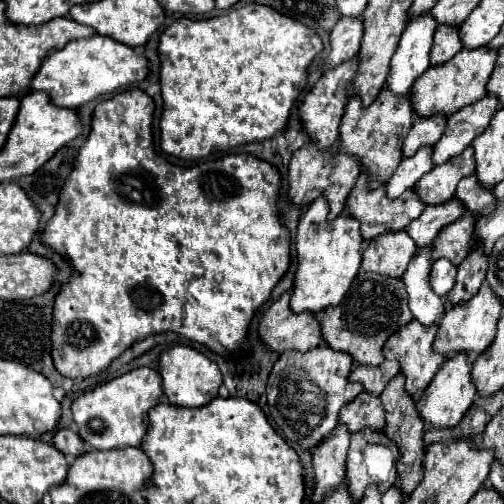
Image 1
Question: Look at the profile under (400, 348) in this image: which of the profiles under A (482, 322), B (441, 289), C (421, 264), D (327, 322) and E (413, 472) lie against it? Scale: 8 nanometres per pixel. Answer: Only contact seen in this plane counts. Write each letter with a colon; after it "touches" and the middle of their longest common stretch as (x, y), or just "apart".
A: touches (433, 343)
B: apart
C: touches (424, 323)
D: touches (391, 335)
E: touches (405, 386)

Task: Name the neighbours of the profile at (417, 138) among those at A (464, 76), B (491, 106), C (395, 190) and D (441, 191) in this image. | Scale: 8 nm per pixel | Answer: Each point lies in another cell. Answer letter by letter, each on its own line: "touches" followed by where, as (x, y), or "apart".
A: touches (433, 114)
B: touches (442, 133)
C: touches (417, 149)
D: apart

